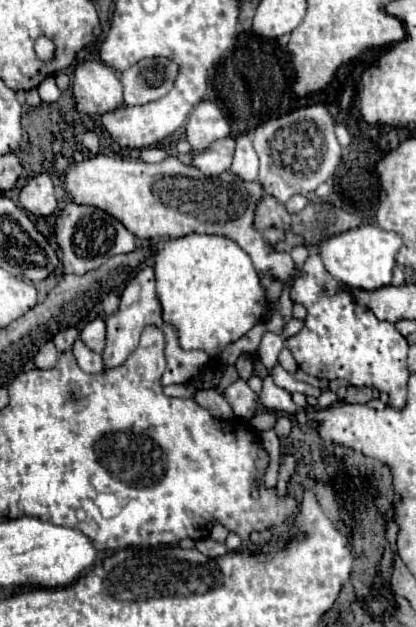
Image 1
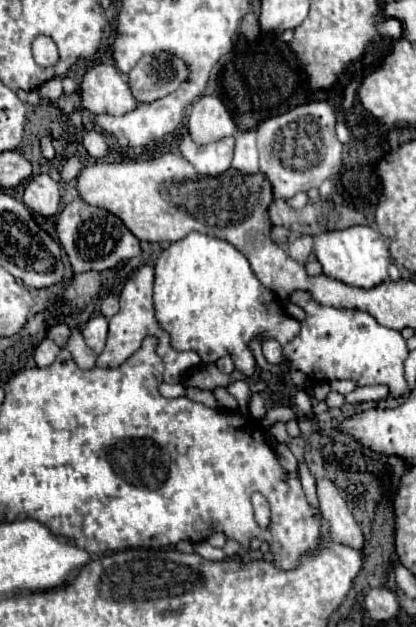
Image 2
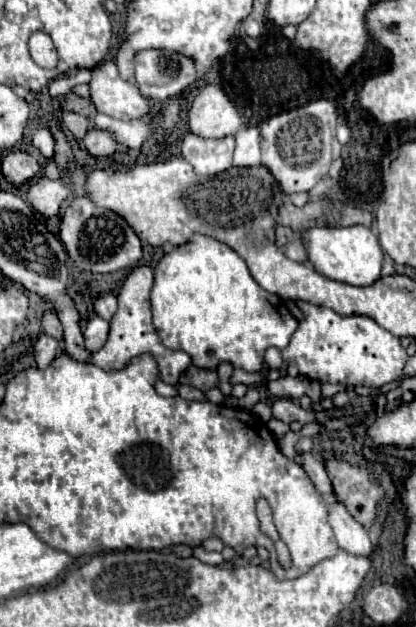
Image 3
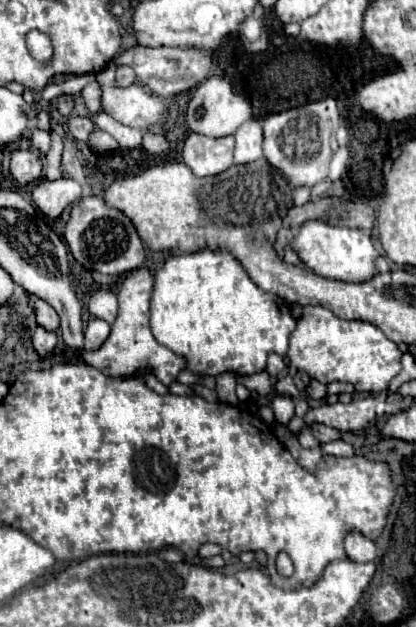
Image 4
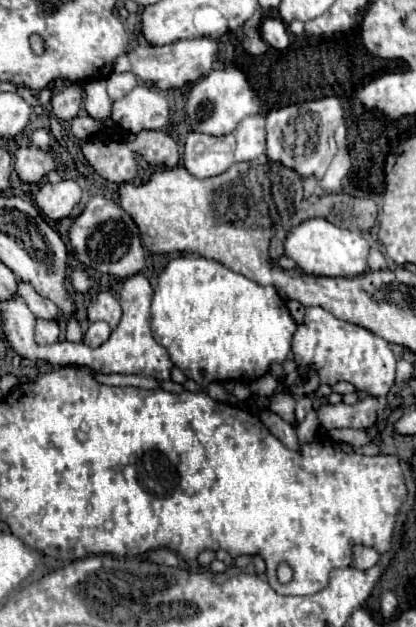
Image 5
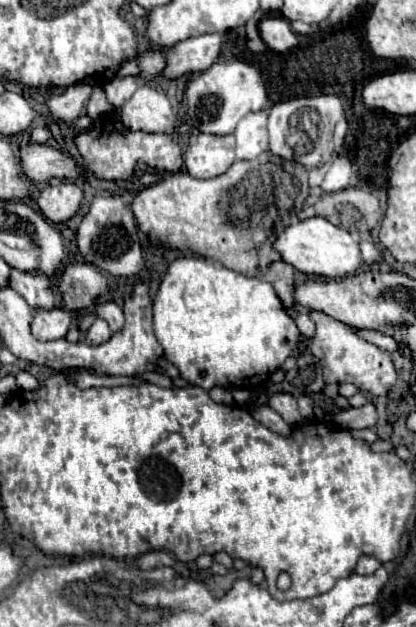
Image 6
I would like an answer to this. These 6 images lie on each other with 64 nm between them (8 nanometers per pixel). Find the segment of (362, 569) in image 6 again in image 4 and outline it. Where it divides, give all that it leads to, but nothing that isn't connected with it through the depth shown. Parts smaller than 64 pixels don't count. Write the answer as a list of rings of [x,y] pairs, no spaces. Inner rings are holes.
[[[348,534],[344,546],[346,546],[348,558],[354,560],[354,562],[366,564],[366,562],[374,562],[376,560],[376,546],[374,546],[374,542],[364,538],[362,534]]]

